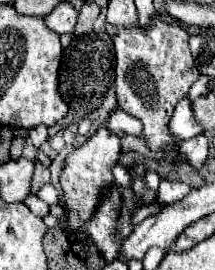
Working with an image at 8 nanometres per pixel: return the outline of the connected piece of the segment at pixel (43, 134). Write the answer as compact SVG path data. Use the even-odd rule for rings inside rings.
M44 125L29 130L29 140L36 147L40 148L48 139L48 128Z

